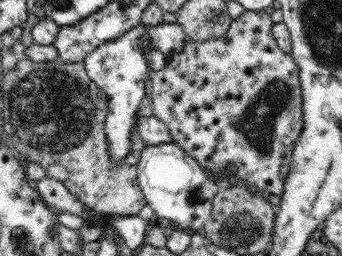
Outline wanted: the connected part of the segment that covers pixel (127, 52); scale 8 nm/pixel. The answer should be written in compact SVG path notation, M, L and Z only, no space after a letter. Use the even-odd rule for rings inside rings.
M143 26L133 27L112 41L100 44L84 60L88 76L105 92L109 113L105 119L105 135L109 158L115 166L127 157L131 149L131 130L137 119L137 109L147 93L148 65L143 56L143 41L146 29Z

